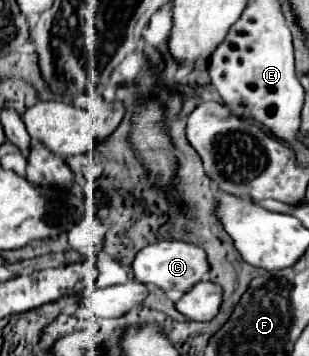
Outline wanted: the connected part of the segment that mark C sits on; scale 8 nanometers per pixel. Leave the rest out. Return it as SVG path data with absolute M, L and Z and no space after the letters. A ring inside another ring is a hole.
M158 241L158 243L152 243L138 251L138 255L134 257L132 269L134 269L134 279L138 283L144 283L148 287L158 287L162 291L178 289L178 291L186 293L208 273L208 261L206 261L204 251L200 251L200 247L196 247L192 243Z

